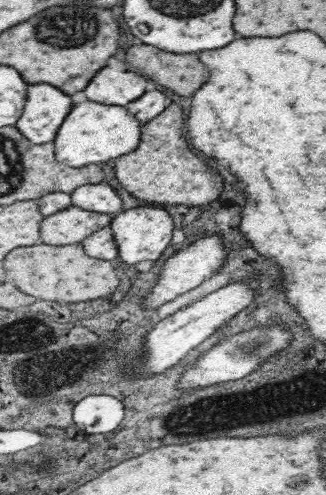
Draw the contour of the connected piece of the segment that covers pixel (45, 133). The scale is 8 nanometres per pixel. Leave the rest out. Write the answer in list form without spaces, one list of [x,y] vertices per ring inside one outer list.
[[[33,84],[29,86],[27,106],[17,128],[37,146],[53,143],[57,130],[71,110],[73,100],[69,94],[51,84]]]

